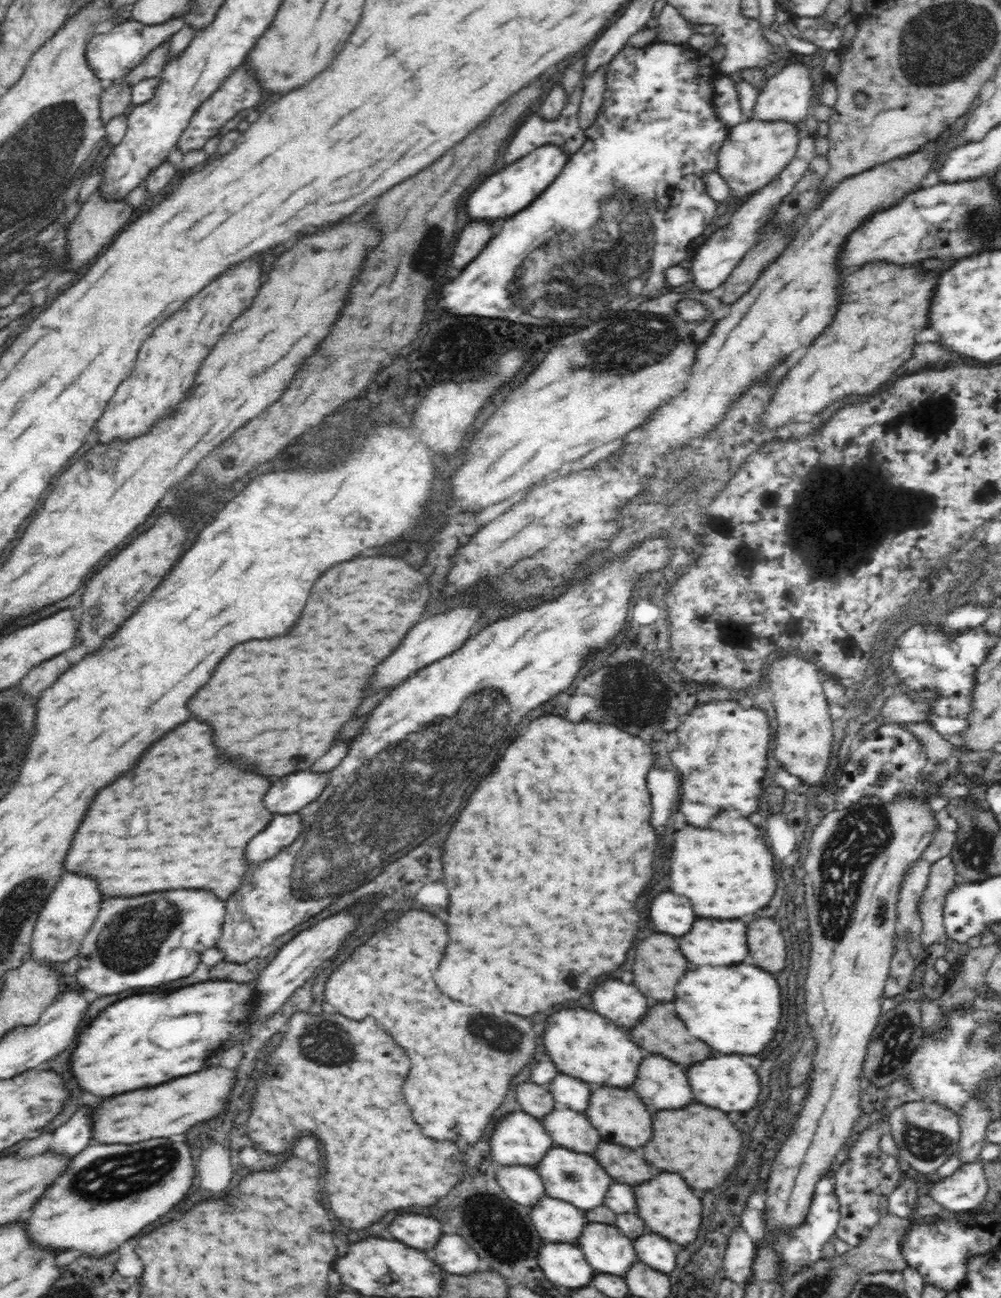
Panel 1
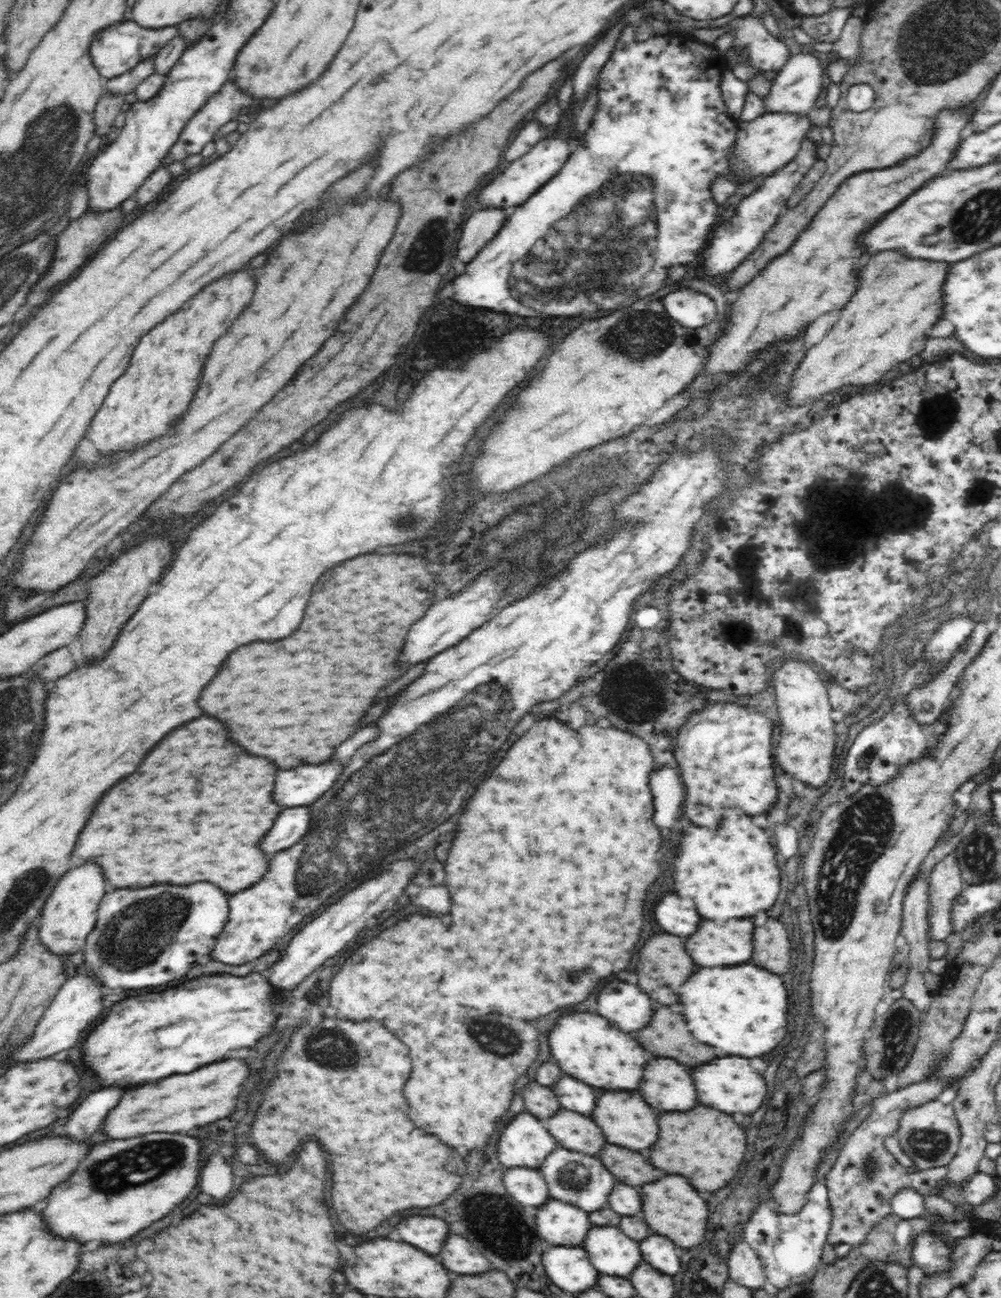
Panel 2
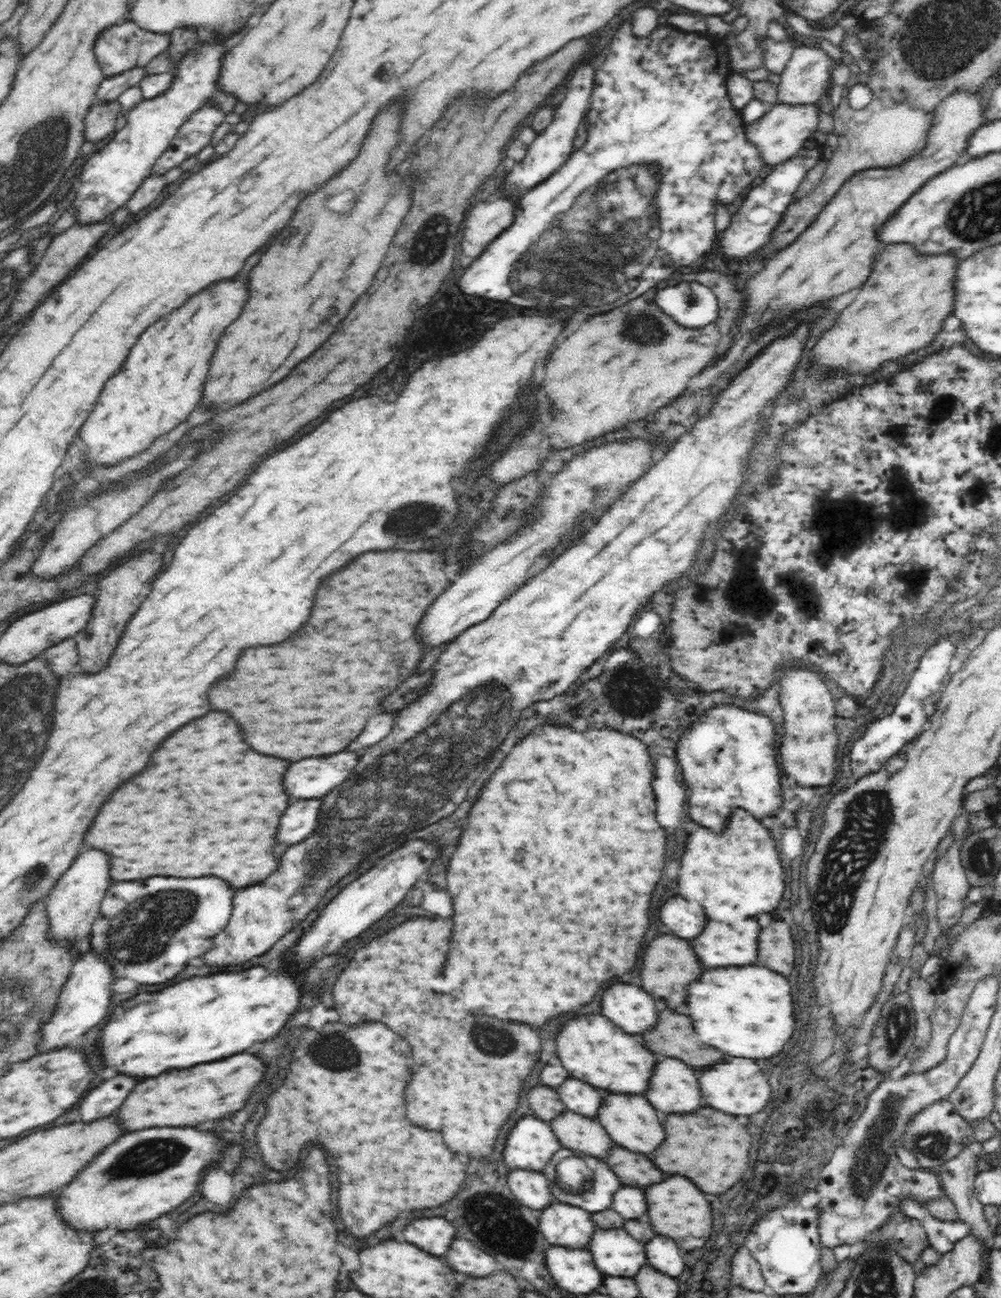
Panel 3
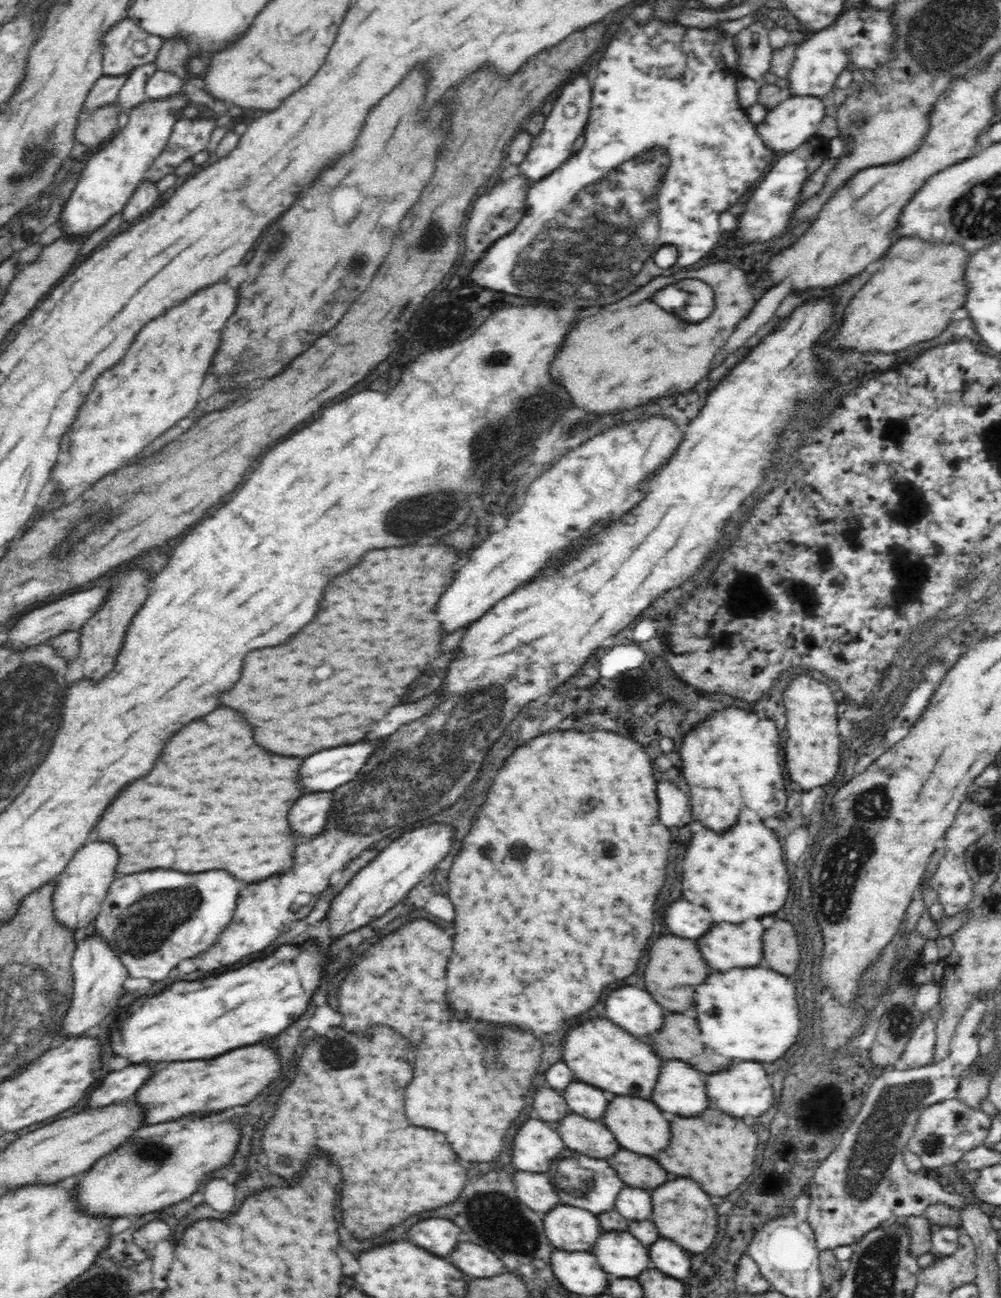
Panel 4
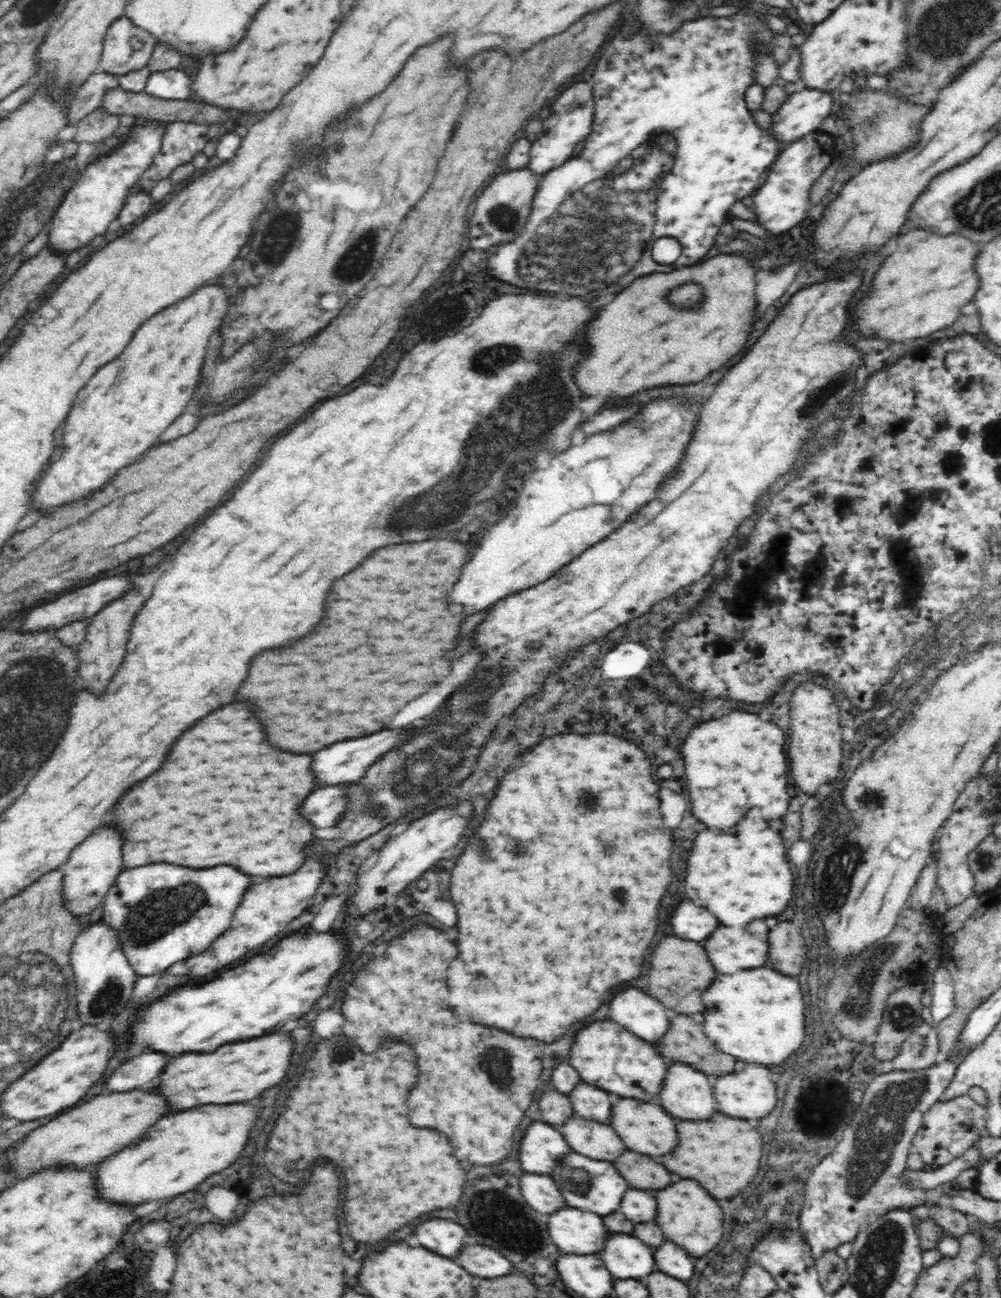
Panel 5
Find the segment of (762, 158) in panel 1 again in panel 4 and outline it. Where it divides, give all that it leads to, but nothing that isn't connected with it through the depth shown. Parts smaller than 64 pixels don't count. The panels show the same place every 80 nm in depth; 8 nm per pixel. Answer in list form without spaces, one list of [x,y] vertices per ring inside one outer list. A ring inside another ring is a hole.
[[[804,95],[803,97],[785,97],[774,108],[769,109],[766,118],[758,125],[754,125],[762,143],[770,148],[774,158],[777,154],[785,155],[803,145],[810,137],[816,135],[818,126],[826,114],[824,102],[820,97]]]

